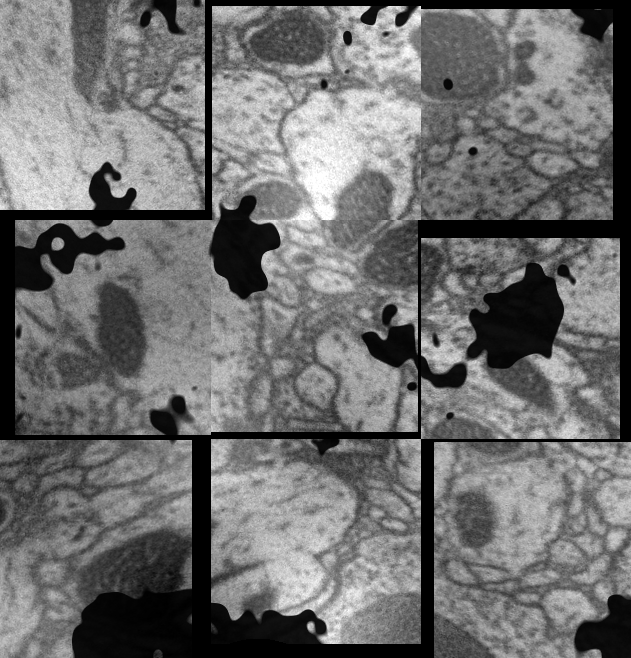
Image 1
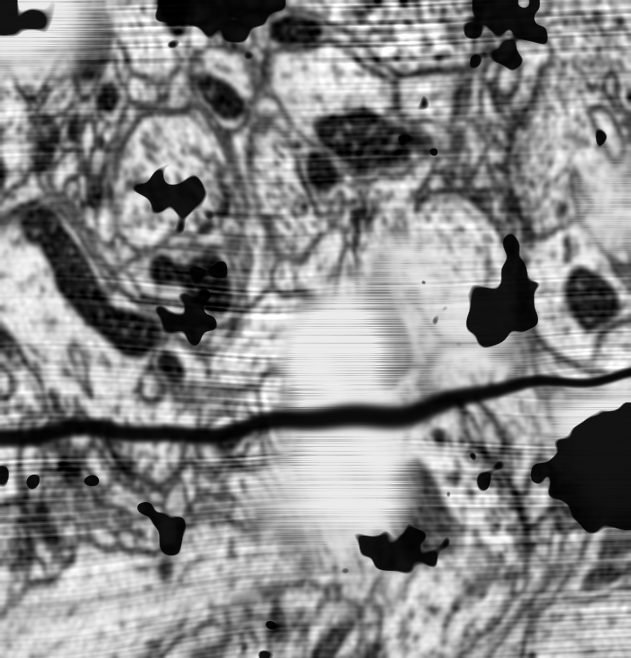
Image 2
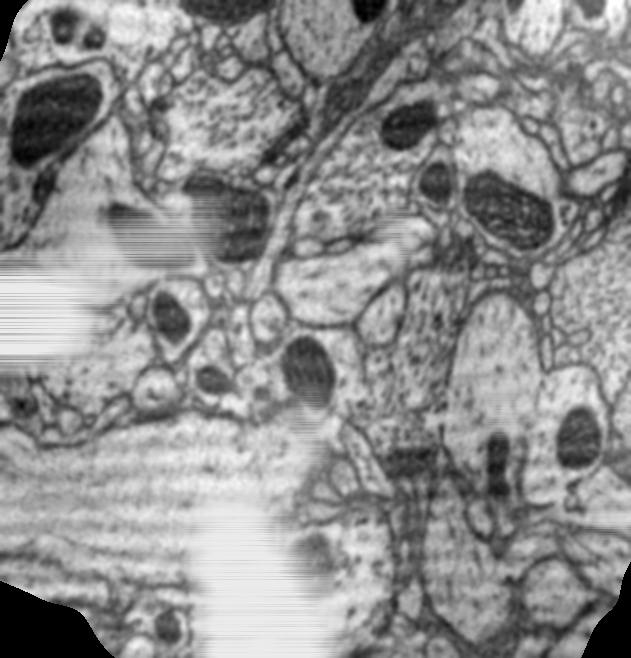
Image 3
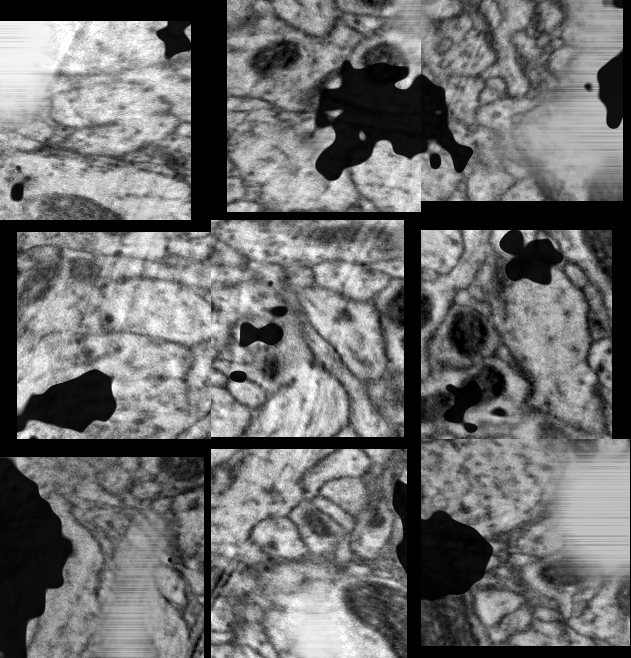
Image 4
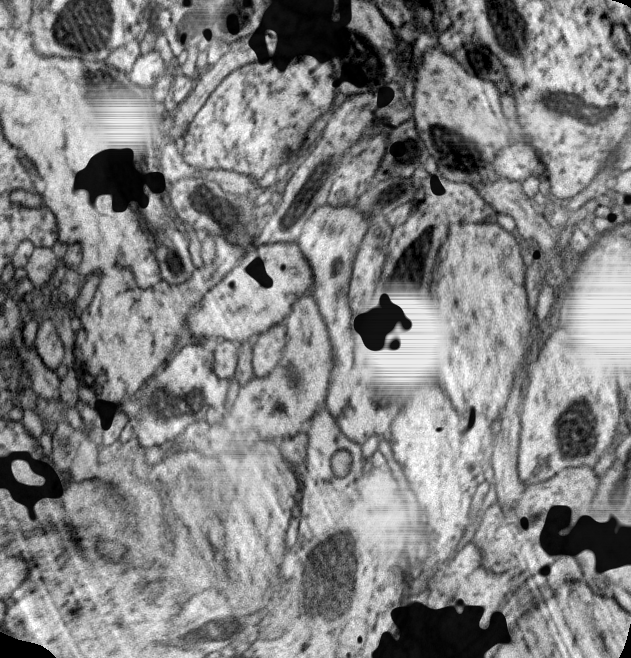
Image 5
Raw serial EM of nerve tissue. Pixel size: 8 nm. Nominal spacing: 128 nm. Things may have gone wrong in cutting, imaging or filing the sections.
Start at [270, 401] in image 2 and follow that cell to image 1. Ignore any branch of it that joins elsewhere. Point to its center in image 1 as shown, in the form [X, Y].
[324, 281]

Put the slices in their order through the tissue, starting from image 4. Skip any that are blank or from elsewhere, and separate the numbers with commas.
4, 5, 2, 3, 1

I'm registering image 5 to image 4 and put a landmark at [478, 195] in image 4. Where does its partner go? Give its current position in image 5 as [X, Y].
[483, 193]

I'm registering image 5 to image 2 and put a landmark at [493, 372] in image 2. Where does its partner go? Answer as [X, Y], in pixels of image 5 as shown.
[465, 462]

